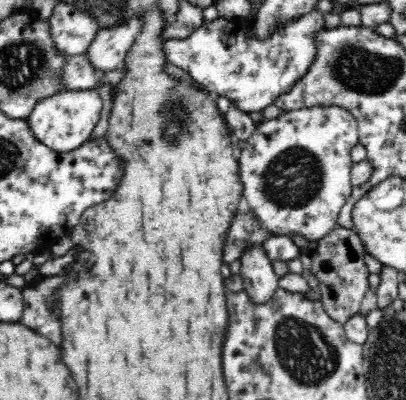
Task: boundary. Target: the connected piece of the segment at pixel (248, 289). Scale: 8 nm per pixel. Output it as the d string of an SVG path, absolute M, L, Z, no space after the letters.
M253 245L241 255L240 274L244 282L244 291L253 303L271 302L278 289L280 277L275 274L272 261L262 245Z

